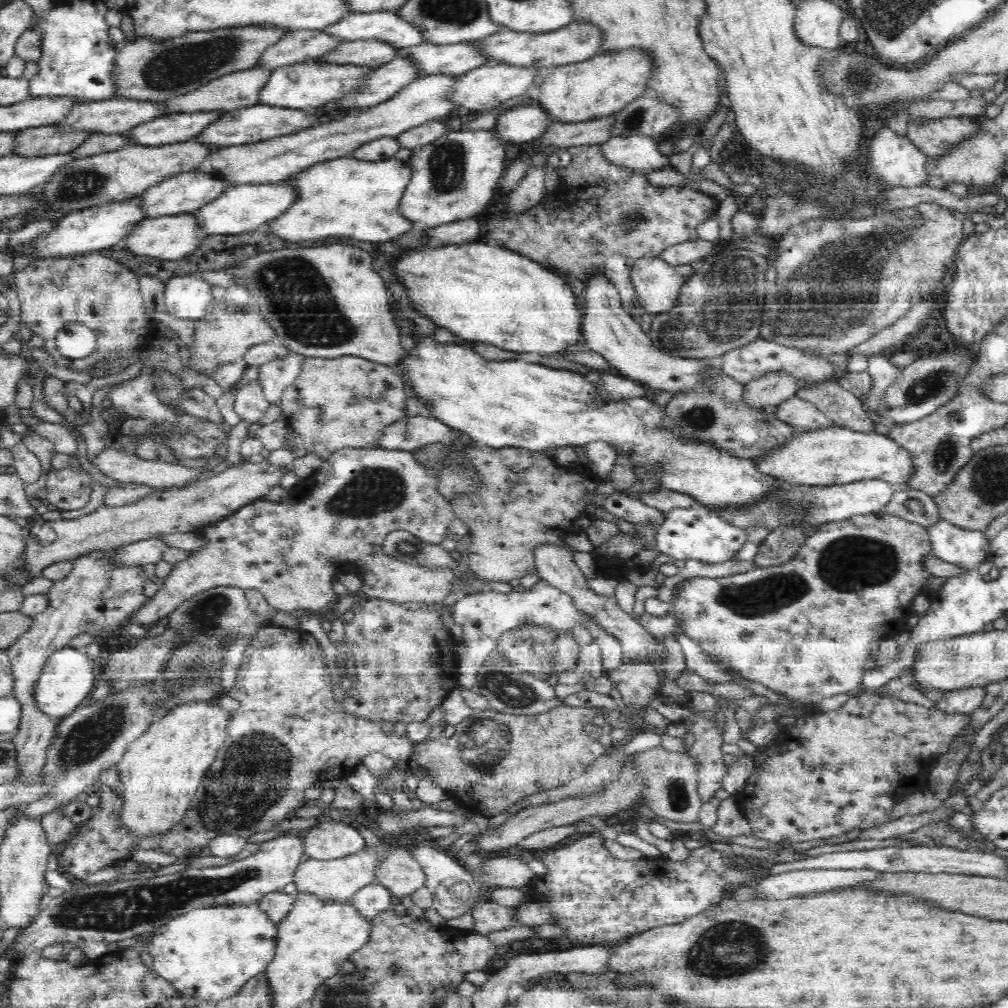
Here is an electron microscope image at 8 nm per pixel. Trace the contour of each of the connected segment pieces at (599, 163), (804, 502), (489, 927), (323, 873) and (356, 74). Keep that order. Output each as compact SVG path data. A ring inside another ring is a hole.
M576 146L568 148L568 152L571 154L570 165L558 169L562 179L560 189L565 192L565 195L561 194L560 200L566 203L566 208L554 212L536 205L513 218L505 218L503 217L505 205L503 205L487 222L483 238L494 244L505 245L506 249L516 251L543 266L554 266L562 274L580 280L585 280L592 269L602 269L620 289L622 306L628 312L632 312L639 305L638 293L630 276L634 264L642 258L656 257L669 246L694 242L699 238L698 224L705 216L717 210L718 203L704 194L686 188L654 186L646 178L646 174L641 172L623 173L620 168L607 164L603 162L603 158L599 158L597 146ZM596 239L604 241L604 244L597 244Z
M870 479L851 482L850 484L830 486L794 486L786 483L772 483L767 491L758 495L747 503L722 503L710 505L698 499L698 497L682 491L662 490L658 494L646 494L642 501L658 510L670 513L672 510L690 510L690 508L703 508L710 514L715 514L726 524L748 532L754 528L766 528L768 532L776 532L779 529L795 528L806 530L806 534L817 531L822 526L834 522L844 522L870 514L882 512L894 494L894 489L883 480Z
M486 899L476 900L469 908L475 922L474 929L484 935L518 924L518 922L513 922L511 919L511 914L515 910L516 907L498 906Z
M389 839L381 842L377 847L364 848L360 852L335 859L321 859L309 857L300 862L292 874L292 882L299 894L309 894L330 904L344 904L350 897L368 883L374 883L374 870L376 870L377 858L390 848Z
M312 62L296 64L296 66L270 73L259 90L259 98L256 103L260 106L292 110L317 107L322 103L332 102L346 89L353 87L359 81L359 78L368 71L370 70L353 68L353 66L315 66Z

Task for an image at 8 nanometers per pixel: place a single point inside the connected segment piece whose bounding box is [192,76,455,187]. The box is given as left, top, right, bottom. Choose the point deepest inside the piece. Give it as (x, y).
(274, 160)

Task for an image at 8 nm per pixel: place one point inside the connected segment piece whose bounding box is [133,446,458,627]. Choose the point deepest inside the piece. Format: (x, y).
(337, 520)

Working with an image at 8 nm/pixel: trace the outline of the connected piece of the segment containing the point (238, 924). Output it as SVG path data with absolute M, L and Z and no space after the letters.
M259 903L244 905L214 905L197 908L175 916L152 934L148 951L153 956L153 969L170 981L183 996L220 1002L234 996L250 978L262 974L274 956L276 925L259 909Z

